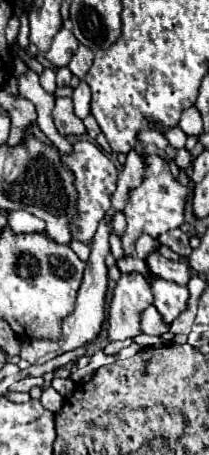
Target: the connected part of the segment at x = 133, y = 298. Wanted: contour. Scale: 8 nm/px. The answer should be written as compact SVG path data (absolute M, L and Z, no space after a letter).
M138 272L122 274L114 288L108 310L110 340L134 338L140 334L140 314L152 304L152 292L146 278Z

